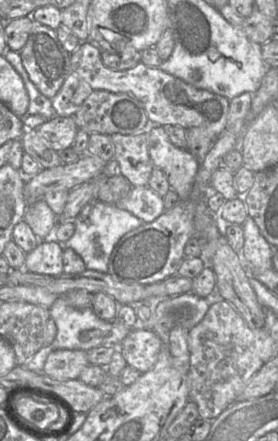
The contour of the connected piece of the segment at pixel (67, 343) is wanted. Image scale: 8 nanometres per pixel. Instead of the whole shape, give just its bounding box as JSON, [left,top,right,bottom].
[23,296,133,373]

